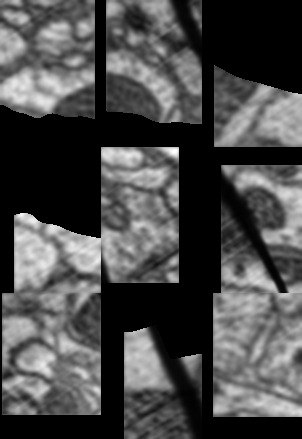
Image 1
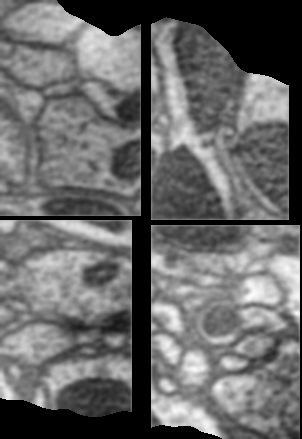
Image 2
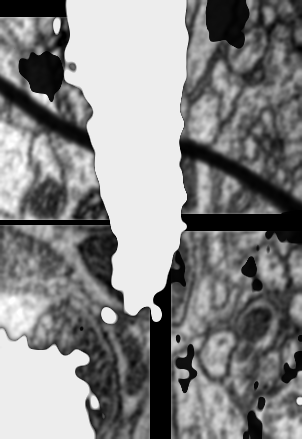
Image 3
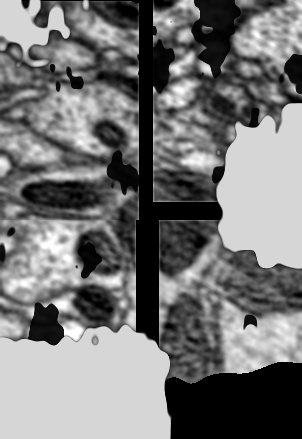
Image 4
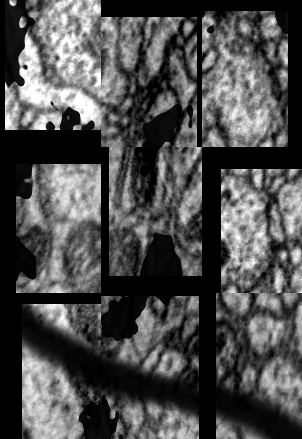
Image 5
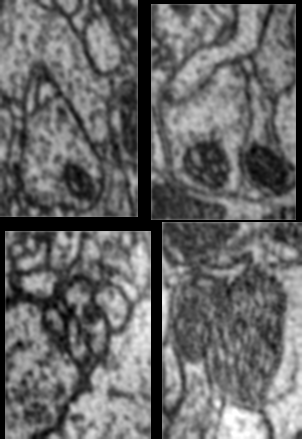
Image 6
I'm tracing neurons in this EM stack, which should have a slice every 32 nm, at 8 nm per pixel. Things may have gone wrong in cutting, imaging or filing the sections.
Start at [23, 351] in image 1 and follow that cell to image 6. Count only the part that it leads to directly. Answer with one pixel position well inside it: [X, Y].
[109, 298]

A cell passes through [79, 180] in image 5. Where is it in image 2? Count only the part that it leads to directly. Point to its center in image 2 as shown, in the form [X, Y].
[80, 149]

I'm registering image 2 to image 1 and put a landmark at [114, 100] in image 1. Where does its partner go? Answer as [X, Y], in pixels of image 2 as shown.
[106, 403]

